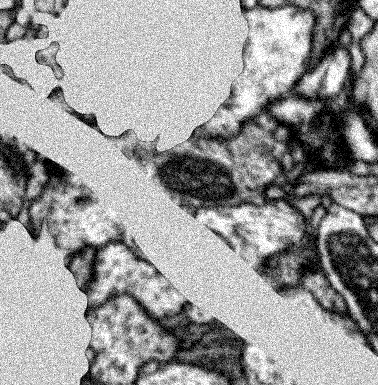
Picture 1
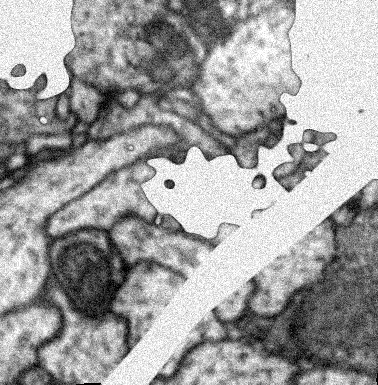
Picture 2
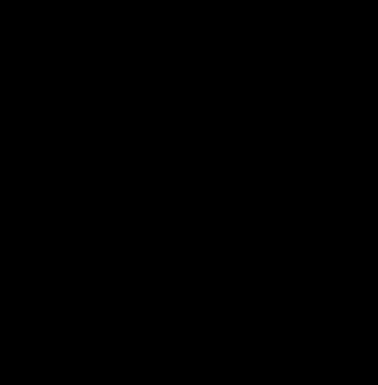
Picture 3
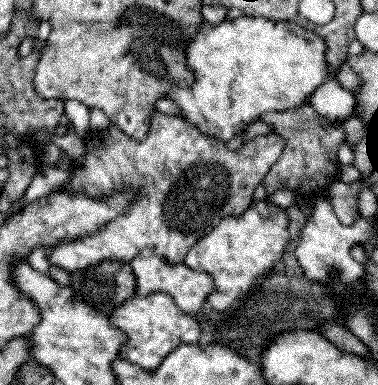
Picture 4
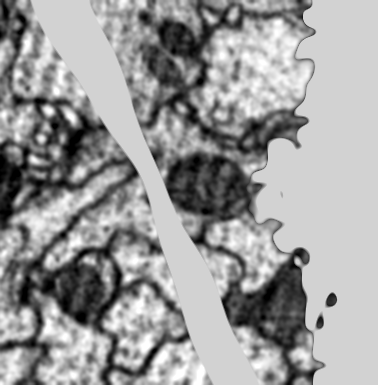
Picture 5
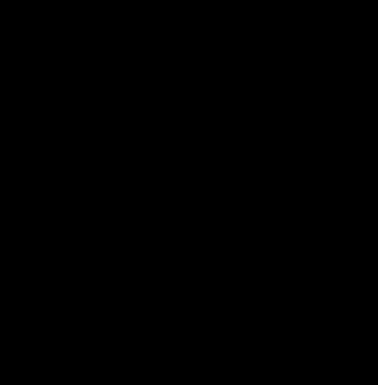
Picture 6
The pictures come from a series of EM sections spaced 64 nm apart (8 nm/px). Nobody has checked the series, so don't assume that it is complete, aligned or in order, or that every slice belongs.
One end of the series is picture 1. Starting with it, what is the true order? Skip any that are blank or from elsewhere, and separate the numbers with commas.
1, 4, 5, 2

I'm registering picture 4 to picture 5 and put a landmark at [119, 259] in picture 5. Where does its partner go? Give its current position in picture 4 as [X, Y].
[144, 273]

